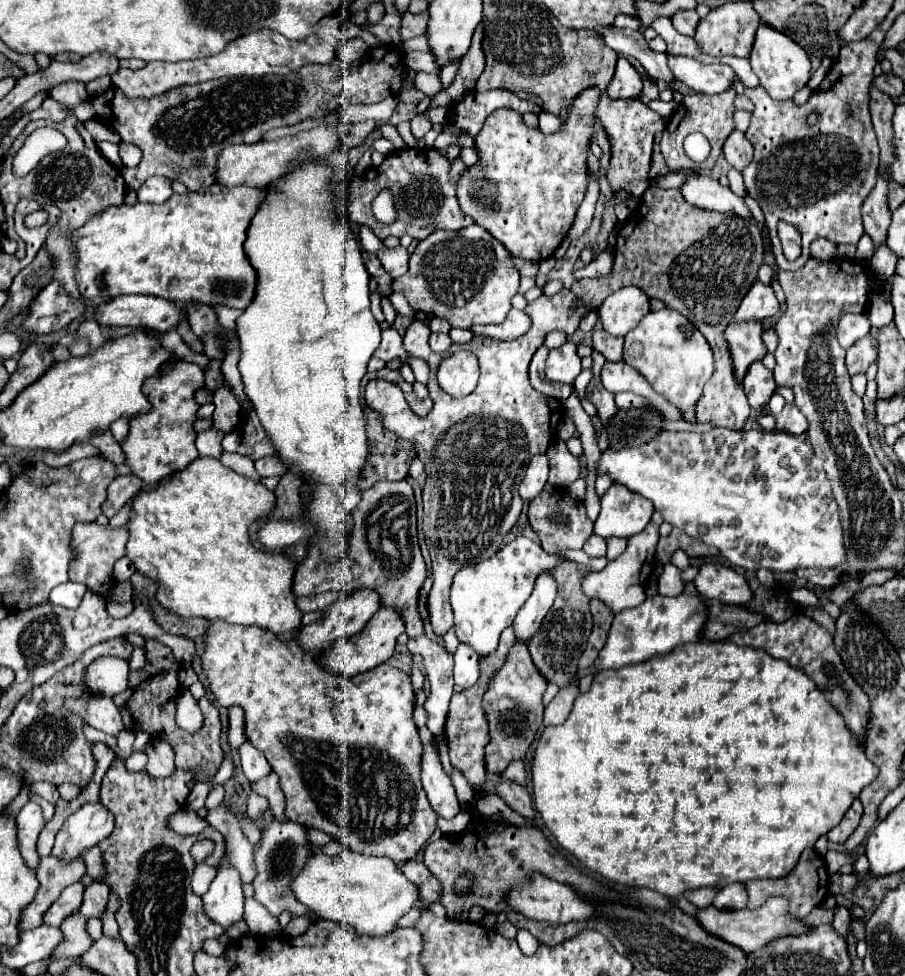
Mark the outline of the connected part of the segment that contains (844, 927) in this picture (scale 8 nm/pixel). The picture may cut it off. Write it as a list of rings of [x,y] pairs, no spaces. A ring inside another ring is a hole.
[[[838,906],[836,908],[836,916],[834,916],[834,928],[838,934],[842,934],[842,938],[848,936],[848,926],[850,926],[850,912],[846,906]]]

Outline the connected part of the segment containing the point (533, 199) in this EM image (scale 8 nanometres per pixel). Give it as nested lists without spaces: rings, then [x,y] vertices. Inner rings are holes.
[[[598,86],[582,90],[582,94],[578,94],[578,98],[574,98],[572,106],[568,108],[568,118],[562,122],[560,130],[552,134],[544,134],[540,128],[526,126],[518,112],[506,108],[494,110],[494,114],[486,118],[480,134],[476,136],[478,162],[466,168],[456,180],[456,196],[460,210],[478,226],[486,228],[498,242],[502,242],[510,254],[522,256],[530,262],[542,262],[554,254],[554,250],[562,244],[568,230],[572,228],[576,210],[582,204],[590,182],[586,162],[588,148],[596,132],[594,110],[598,106],[598,98]]]

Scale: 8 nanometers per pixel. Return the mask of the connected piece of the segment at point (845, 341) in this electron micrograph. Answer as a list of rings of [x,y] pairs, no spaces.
[[[846,314],[840,322],[838,322],[838,328],[836,328],[836,336],[838,336],[838,342],[844,350],[848,350],[848,346],[854,346],[854,342],[858,342],[860,338],[864,338],[871,329],[870,320],[860,314],[860,316],[854,316],[854,314]]]

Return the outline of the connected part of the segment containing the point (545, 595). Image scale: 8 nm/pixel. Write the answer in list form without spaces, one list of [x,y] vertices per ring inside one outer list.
[[[542,572],[536,578],[532,596],[522,606],[522,610],[518,612],[518,616],[514,620],[514,632],[516,632],[518,640],[526,642],[540,628],[542,618],[546,616],[546,612],[550,610],[554,598],[556,598],[556,588],[558,586],[554,584],[554,578],[550,572]]]

